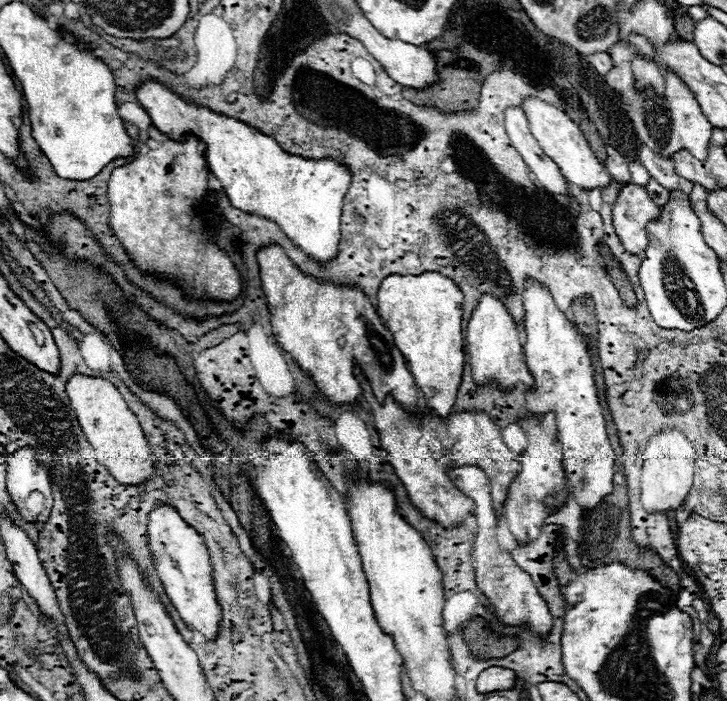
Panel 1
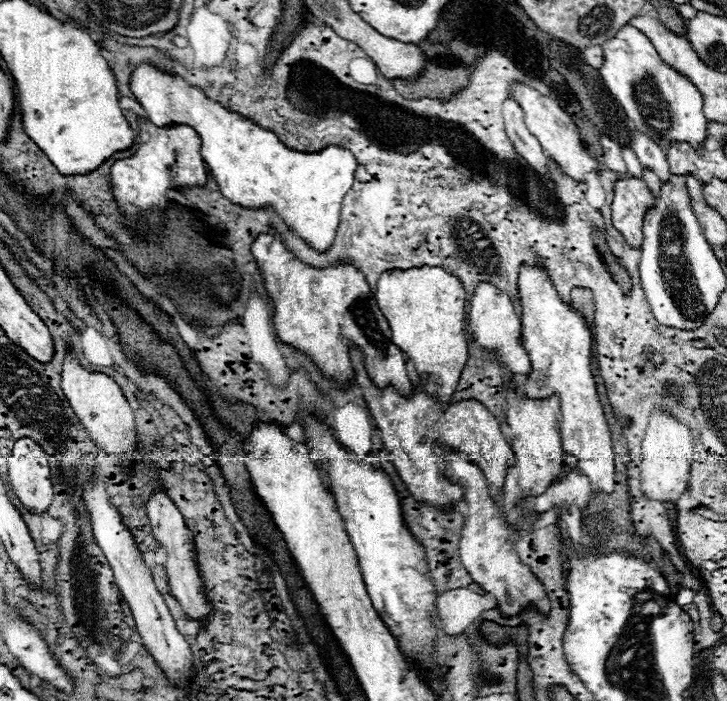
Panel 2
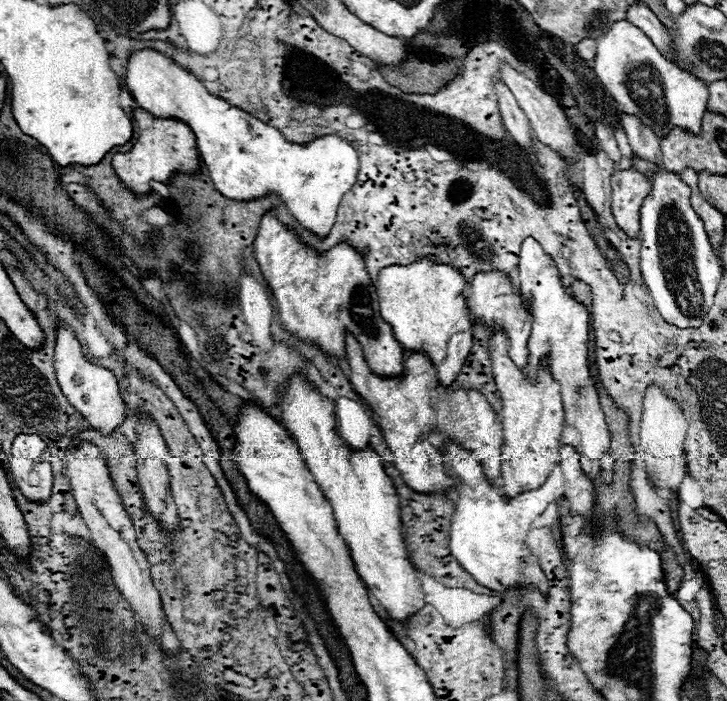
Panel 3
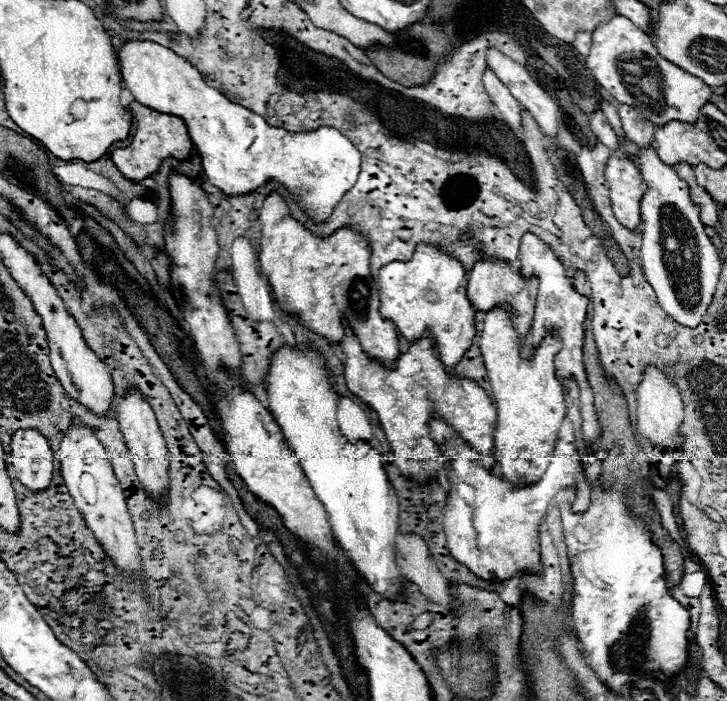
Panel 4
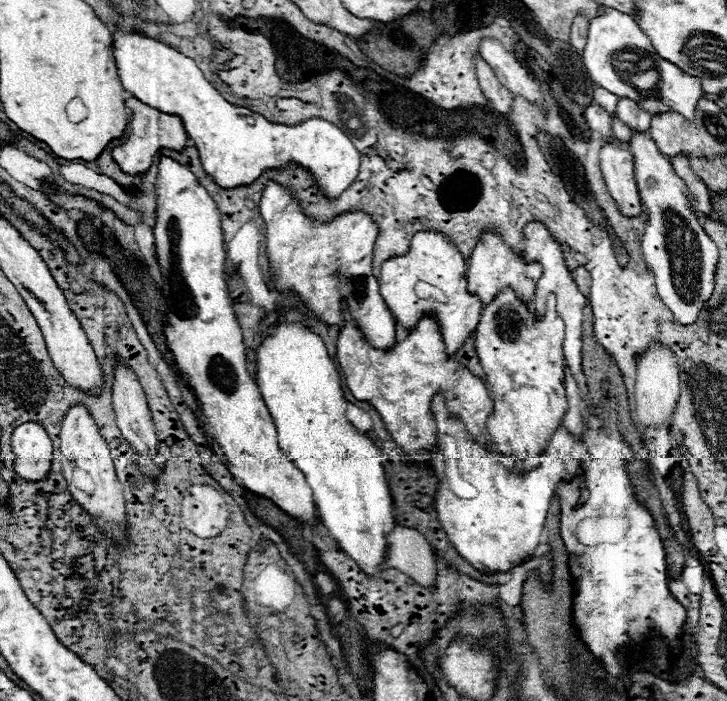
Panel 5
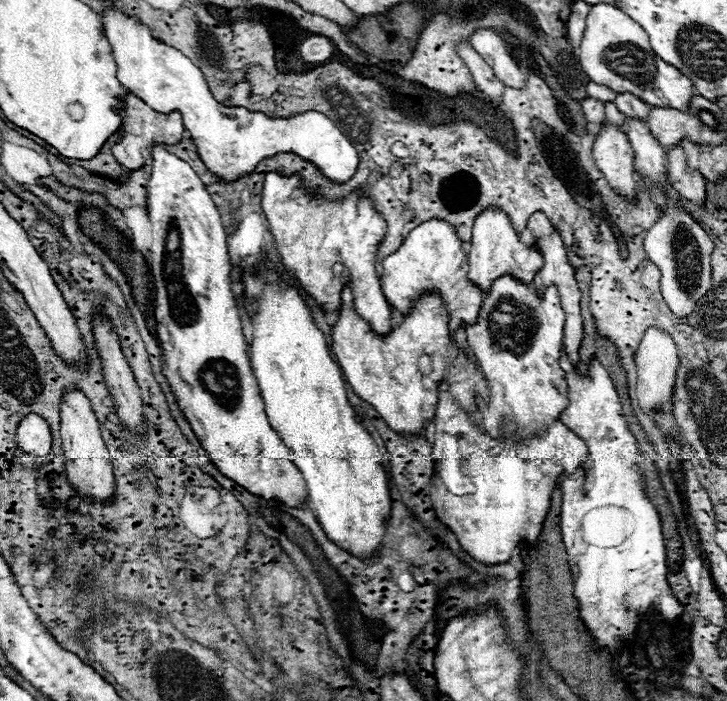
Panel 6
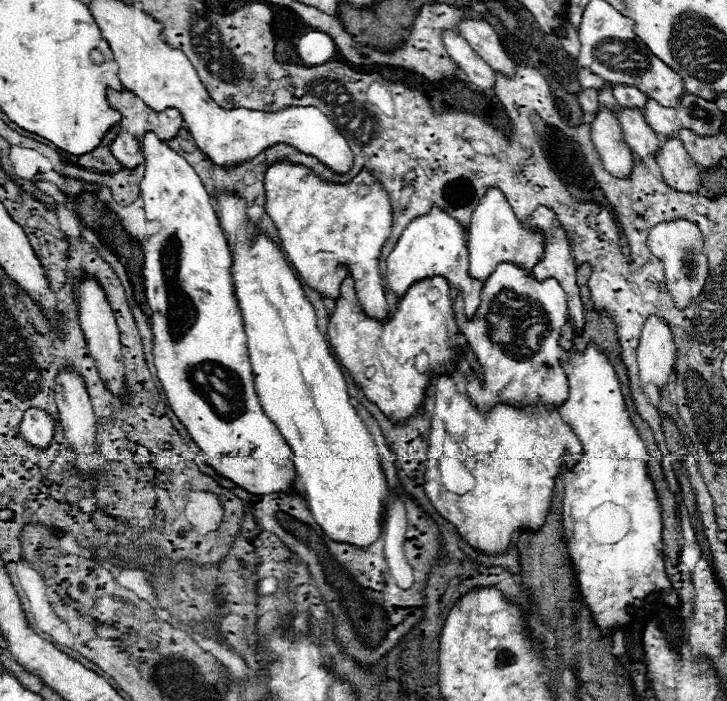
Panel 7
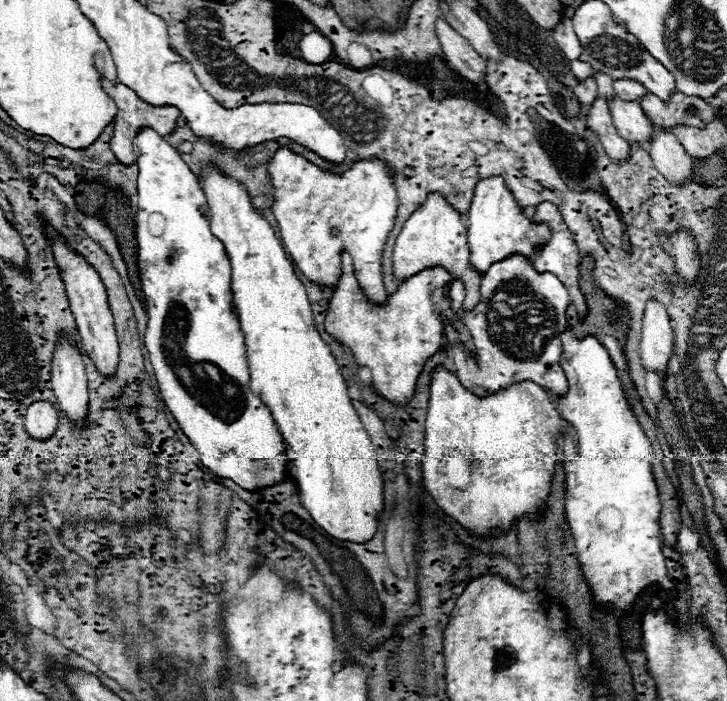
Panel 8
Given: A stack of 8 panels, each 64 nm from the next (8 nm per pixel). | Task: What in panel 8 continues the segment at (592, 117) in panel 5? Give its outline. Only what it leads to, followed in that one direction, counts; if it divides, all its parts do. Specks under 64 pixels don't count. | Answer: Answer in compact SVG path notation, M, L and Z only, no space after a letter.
M592 78L578 82L572 92L576 94L576 98L580 100L580 104L592 104L592 100L596 98L596 82Z

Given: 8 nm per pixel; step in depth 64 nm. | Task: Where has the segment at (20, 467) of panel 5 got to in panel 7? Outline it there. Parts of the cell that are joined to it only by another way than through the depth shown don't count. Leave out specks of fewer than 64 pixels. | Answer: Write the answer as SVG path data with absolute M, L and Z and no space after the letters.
M28 408L20 424L22 436L36 448L46 448L54 436L54 418L40 408Z

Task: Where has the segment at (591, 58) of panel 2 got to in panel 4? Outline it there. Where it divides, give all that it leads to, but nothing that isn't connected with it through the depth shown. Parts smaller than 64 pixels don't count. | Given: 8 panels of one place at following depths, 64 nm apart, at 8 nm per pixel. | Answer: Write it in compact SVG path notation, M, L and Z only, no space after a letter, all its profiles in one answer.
M576 32L576 38L574 38L572 46L574 46L580 54L588 56L588 52L590 52L590 44L592 44L592 38L590 38L588 32Z

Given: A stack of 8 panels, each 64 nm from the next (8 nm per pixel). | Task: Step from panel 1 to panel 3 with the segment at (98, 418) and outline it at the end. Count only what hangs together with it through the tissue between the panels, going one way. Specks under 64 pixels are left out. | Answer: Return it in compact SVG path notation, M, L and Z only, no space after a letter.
M62 322L56 328L56 346L54 346L54 370L56 370L56 378L58 384L64 392L64 396L70 400L70 404L80 410L80 414L92 424L94 430L100 432L110 432L116 426L120 426L124 422L124 400L120 396L118 390L118 382L114 378L114 374L104 368L104 366L96 366L92 364L84 352L82 346L78 342L78 336L74 334L74 330L70 326L64 326Z

